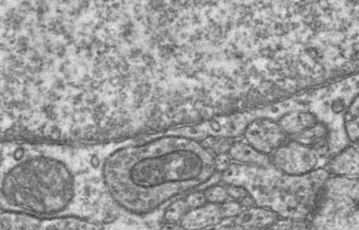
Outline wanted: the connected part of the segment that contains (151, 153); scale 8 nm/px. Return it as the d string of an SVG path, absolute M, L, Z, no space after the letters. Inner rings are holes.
M163 137L145 145L131 146L116 151L105 162L104 178L110 193L120 205L136 213L145 213L155 209L173 195L208 180L216 171L214 156L196 140L184 137Z

